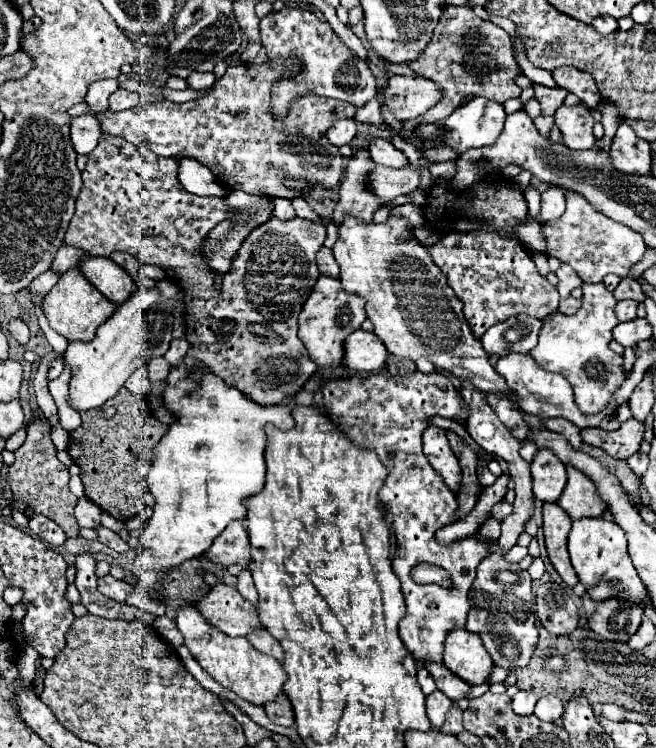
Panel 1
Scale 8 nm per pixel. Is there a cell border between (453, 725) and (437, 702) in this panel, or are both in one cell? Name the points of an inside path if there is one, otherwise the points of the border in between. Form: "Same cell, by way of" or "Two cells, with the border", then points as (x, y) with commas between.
Two cells, with the border (441, 728), (445, 724), (448, 712), (450, 712), (452, 706), (455, 703)

